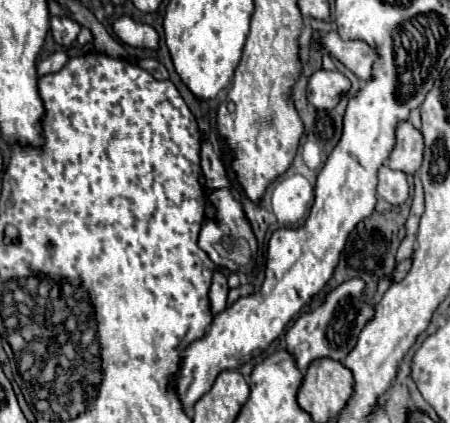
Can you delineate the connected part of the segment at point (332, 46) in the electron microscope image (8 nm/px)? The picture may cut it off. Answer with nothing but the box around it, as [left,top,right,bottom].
[322,31,378,81]

